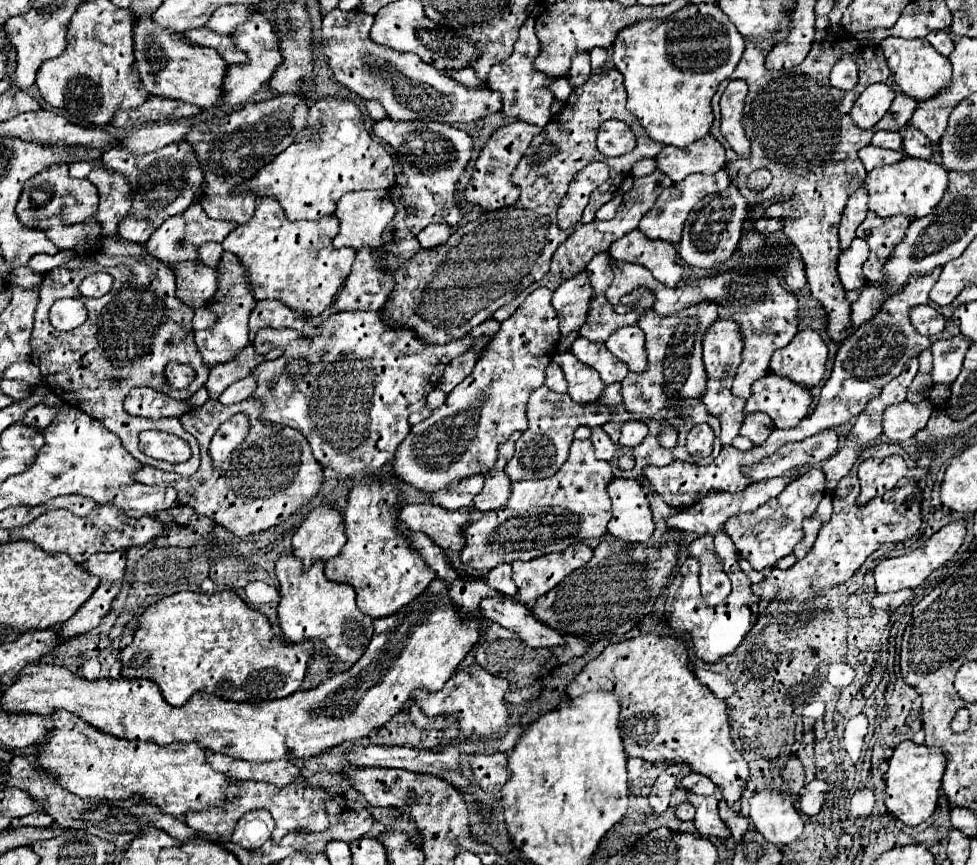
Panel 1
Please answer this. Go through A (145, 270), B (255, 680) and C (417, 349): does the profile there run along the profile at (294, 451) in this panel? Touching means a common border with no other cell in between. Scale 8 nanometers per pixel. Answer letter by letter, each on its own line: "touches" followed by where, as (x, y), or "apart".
A: touches (176, 472)
B: apart
C: touches (290, 427)

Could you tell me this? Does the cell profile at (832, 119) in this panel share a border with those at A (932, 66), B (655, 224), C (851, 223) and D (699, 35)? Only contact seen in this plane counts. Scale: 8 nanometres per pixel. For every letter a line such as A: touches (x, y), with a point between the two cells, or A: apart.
A: touches (892, 76)
B: touches (727, 174)
C: touches (841, 217)
D: touches (737, 63)

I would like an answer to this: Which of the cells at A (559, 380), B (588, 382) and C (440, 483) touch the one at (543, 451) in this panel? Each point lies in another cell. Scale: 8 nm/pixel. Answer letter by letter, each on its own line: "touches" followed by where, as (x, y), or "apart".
A: touches (553, 391)
B: touches (577, 401)
C: touches (526, 407)

